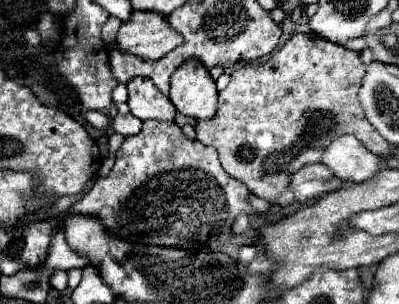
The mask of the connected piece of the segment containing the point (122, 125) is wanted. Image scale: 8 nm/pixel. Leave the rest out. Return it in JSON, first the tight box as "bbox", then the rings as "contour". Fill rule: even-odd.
{"bbox":[113,103,141,135],"contour":[[[121,103],[117,105],[117,115],[113,119],[113,129],[115,133],[121,133],[121,135],[137,135],[141,131],[141,121],[137,117],[133,117],[133,113],[129,113],[129,107],[127,103]]]}

